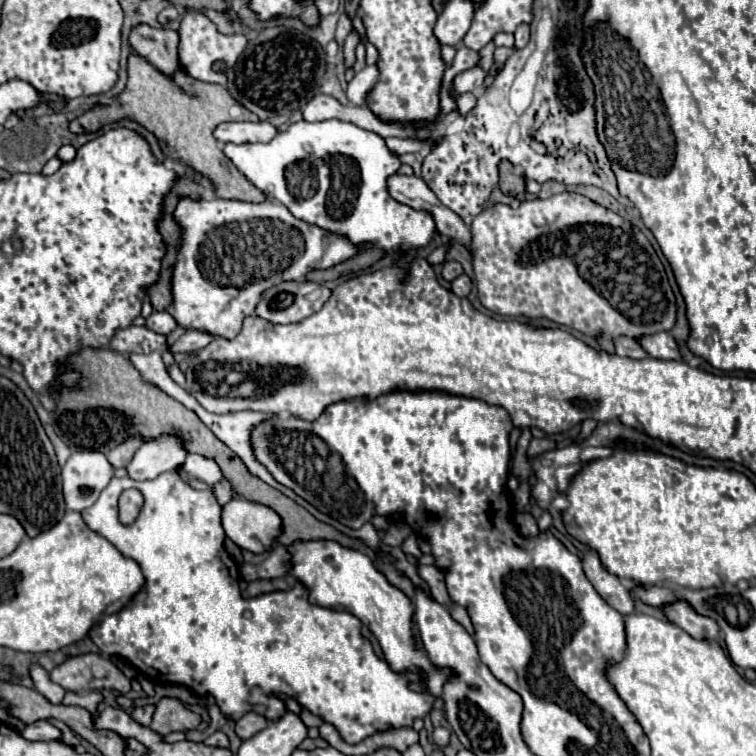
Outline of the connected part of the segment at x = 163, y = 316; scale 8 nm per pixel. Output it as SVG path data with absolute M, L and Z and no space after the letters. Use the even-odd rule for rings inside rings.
M153 311L149 317L147 317L147 323L145 323L147 329L155 331L155 333L161 333L161 335L169 335L177 323L175 319L167 313L167 311Z

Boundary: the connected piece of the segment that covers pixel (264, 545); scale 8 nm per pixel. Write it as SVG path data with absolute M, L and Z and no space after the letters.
M231 499L223 507L221 523L225 535L241 549L255 555L267 551L271 543L277 541L277 531L281 531L281 517L261 503L249 503L247 499Z

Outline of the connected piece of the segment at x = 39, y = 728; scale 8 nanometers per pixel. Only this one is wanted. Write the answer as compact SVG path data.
M35 721L31 725L27 725L21 735L29 741L51 741L51 739L61 739L61 731L57 727L53 727L47 721Z

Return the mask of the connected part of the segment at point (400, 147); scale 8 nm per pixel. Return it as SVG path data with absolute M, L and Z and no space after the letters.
M387 137L385 139L389 151L393 151L395 155L405 155L405 153L417 153L423 149L423 153L429 151L429 145L427 143L419 143L419 141L413 141L413 139L397 139L397 137Z

